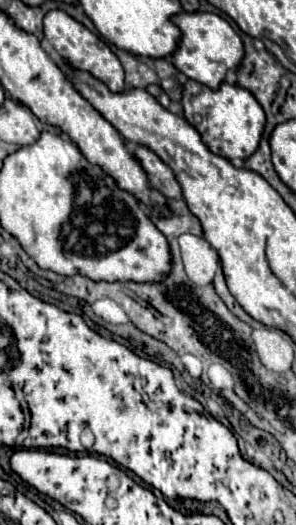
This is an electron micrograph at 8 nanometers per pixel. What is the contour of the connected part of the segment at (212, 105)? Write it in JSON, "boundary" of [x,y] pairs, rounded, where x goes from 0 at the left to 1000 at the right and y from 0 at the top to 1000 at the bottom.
{"boundary":[[[632,152],[618,160],[611,202],[625,229],[679,255],[679,267],[726,293],[767,305],[828,305],[868,286],[895,244],[895,213],[841,171],[814,164],[780,164],[767,156],[753,156],[733,171],[713,171],[679,156]]]}

